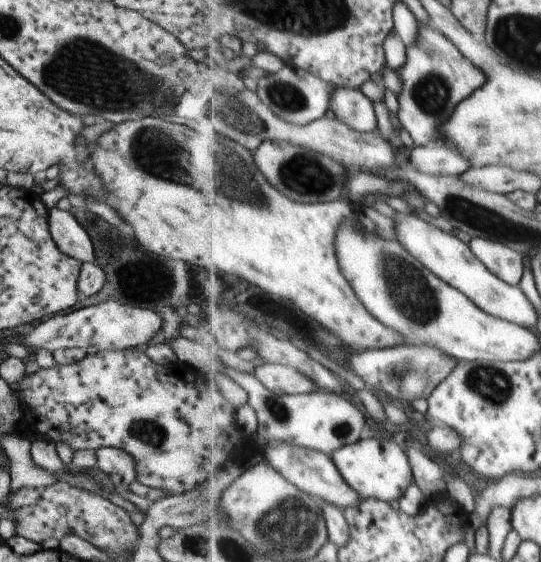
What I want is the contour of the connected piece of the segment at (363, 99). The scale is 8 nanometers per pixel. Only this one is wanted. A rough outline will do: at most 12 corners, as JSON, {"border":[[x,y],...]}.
{"border":[[337,86],[330,109],[360,132],[379,123],[373,101],[358,88]]}

